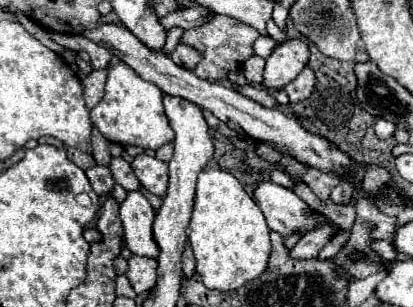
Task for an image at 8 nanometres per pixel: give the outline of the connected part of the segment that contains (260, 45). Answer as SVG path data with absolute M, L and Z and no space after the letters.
M260 36L256 42L254 42L254 54L262 56L262 58L268 58L270 52L274 50L276 42L270 38L270 36Z

